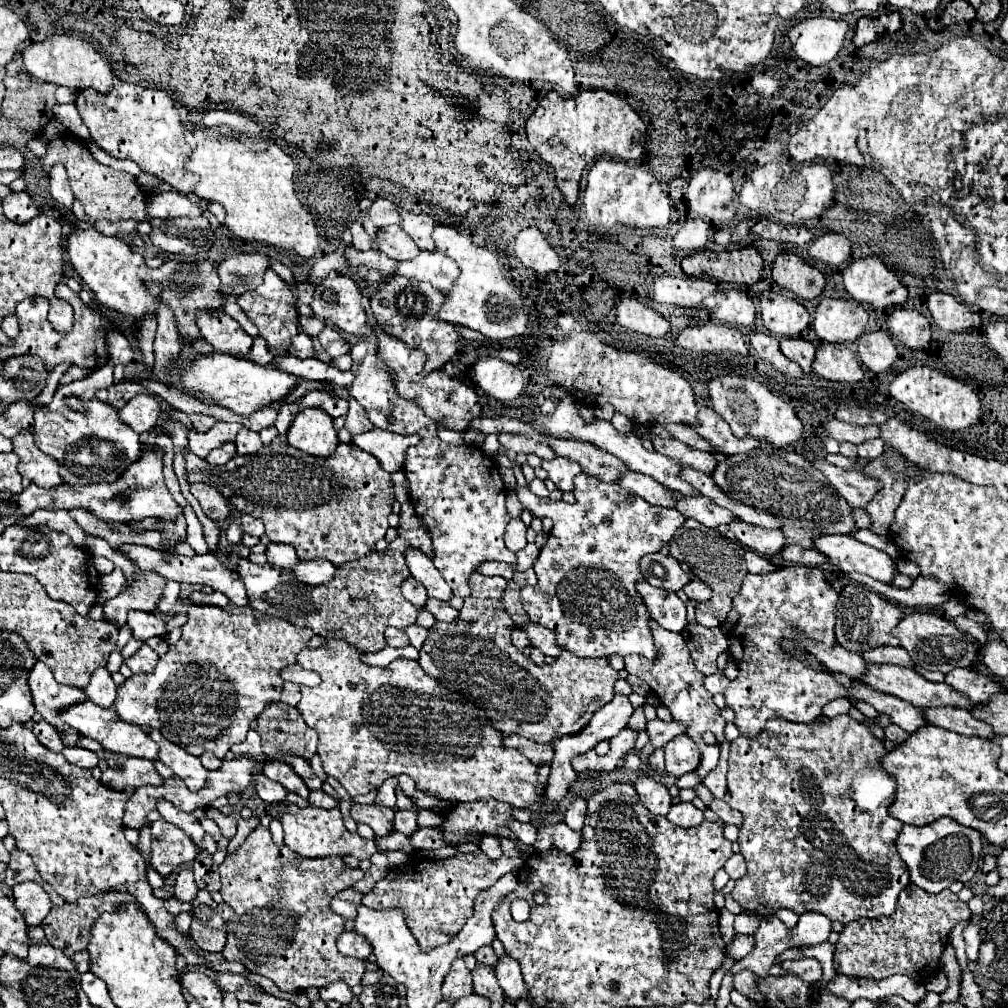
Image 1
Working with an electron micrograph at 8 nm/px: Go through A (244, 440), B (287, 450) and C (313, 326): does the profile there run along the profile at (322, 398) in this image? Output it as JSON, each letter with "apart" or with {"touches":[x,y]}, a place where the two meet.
{"A":"apart","B":"apart","C":"apart"}

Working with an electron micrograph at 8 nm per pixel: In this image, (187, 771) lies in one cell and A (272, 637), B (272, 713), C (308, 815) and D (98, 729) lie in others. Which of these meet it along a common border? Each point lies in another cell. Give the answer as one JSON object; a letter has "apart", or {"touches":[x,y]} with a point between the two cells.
{"A":{"touches":[172,742]},"B":"apart","C":"apart","D":{"touches":[154,741]}}

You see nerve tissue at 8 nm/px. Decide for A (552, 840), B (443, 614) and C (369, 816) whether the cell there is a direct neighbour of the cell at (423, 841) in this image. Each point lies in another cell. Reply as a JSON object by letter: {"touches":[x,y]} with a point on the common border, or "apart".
{"A":"apart","B":"apart","C":"apart"}

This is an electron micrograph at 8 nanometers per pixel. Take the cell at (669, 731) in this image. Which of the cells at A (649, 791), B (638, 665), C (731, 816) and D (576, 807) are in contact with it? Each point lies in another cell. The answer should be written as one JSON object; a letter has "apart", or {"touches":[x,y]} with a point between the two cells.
{"A":"apart","B":{"touches":[681,724]},"C":"apart","D":"apart"}

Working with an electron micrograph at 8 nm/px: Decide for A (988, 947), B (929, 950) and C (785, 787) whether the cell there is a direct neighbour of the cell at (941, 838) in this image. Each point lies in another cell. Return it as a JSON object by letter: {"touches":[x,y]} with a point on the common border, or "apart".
{"A":"apart","B":{"touches":[927,891]},"C":{"touches":[900,856]}}

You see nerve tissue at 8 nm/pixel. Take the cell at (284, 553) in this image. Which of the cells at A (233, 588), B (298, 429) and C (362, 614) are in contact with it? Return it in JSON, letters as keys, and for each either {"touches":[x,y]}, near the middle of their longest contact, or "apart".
{"A":"apart","B":"apart","C":{"touches":[278,566]}}

